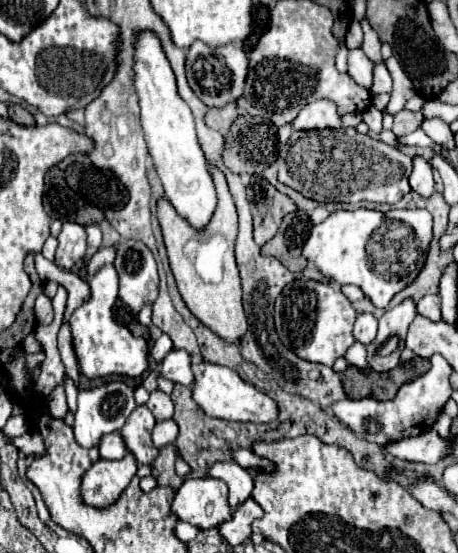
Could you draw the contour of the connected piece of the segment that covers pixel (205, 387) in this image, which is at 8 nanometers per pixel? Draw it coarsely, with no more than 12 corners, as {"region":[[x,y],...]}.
{"region":[[193,364],[207,416],[271,422],[277,404],[231,368]]}

